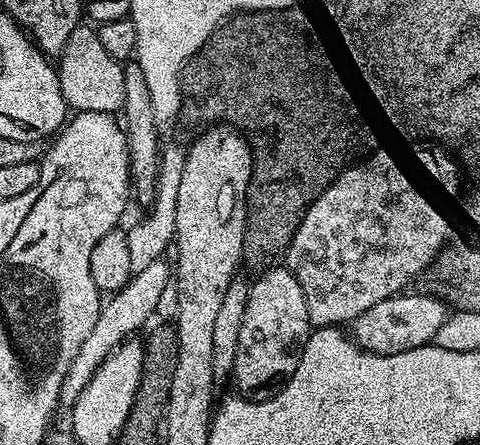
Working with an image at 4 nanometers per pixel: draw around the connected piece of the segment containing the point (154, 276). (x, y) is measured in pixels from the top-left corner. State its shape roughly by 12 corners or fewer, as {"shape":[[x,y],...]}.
{"shape":[[168,260],[136,270],[102,304],[61,384],[77,400],[95,371],[157,309]]}

